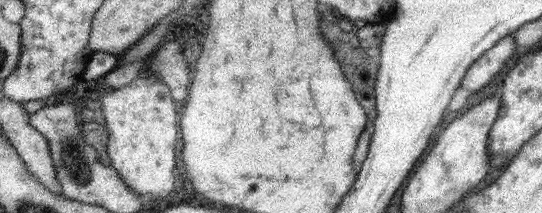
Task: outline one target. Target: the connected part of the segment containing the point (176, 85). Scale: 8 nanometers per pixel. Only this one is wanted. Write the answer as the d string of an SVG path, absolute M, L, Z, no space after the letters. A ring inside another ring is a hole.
M169 40L157 49L159 50L154 52L149 70L153 73L152 77L157 77L168 85L172 90L172 96L180 103L187 96L191 84L187 62L183 60L177 42Z

